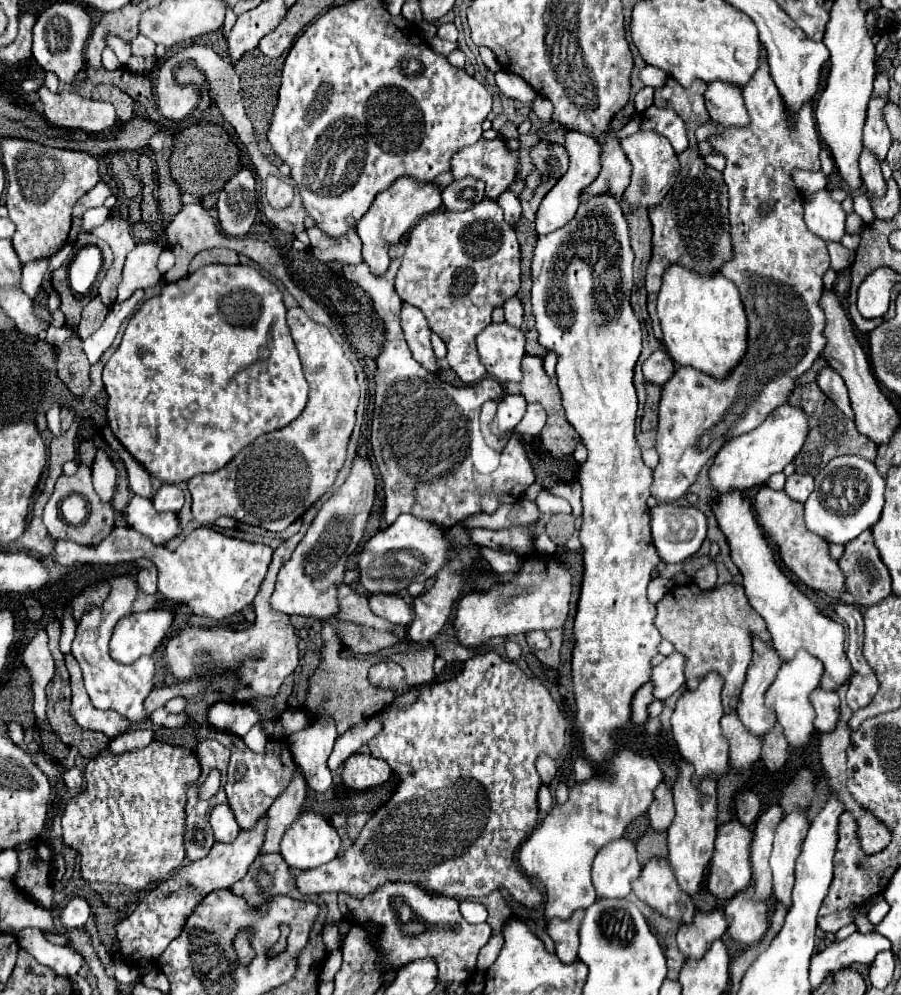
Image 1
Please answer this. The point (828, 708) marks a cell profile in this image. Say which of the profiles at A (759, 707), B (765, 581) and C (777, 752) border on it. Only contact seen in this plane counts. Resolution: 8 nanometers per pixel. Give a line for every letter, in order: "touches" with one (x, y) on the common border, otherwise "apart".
A: apart
B: touches (827, 689)
C: apart

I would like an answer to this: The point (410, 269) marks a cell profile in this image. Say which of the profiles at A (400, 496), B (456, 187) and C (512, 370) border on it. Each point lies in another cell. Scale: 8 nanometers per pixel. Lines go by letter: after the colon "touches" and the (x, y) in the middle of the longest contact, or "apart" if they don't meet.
A: touches (396, 274)
B: touches (463, 210)
C: touches (478, 352)

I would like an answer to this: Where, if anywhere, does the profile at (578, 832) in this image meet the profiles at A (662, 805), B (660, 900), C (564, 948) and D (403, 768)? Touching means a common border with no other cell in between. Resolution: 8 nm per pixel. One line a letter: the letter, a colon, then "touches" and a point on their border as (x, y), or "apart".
A: touches (653, 796)
B: apart
C: touches (567, 917)
D: touches (524, 840)

